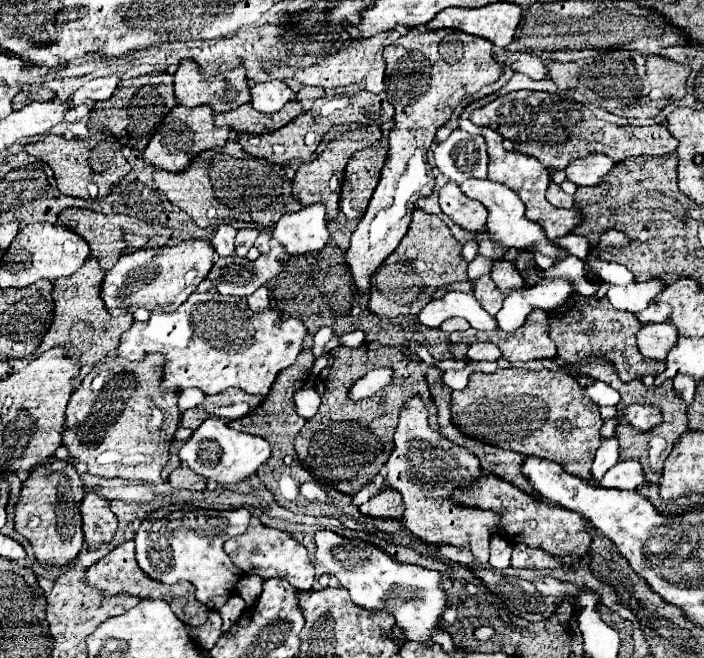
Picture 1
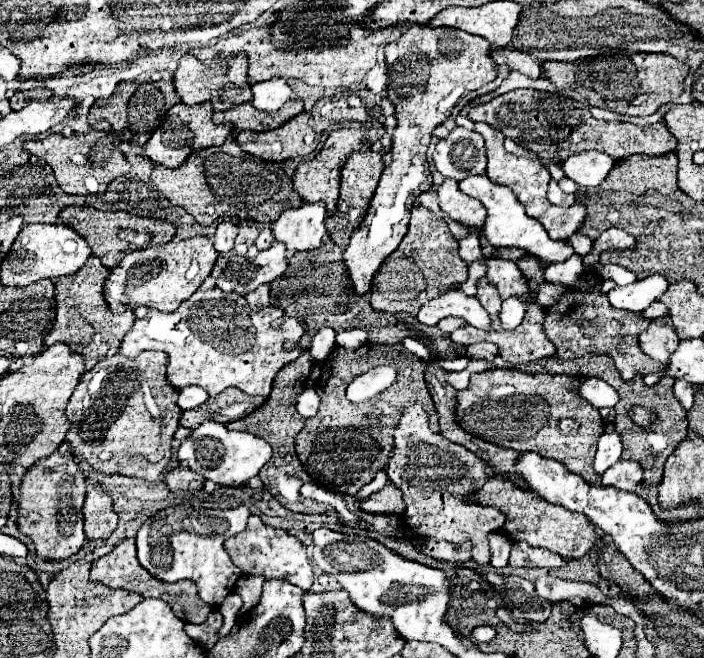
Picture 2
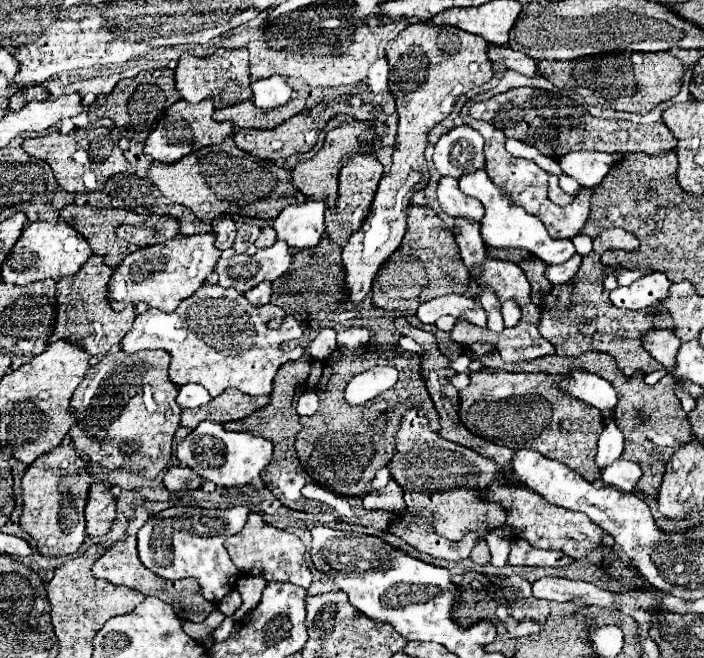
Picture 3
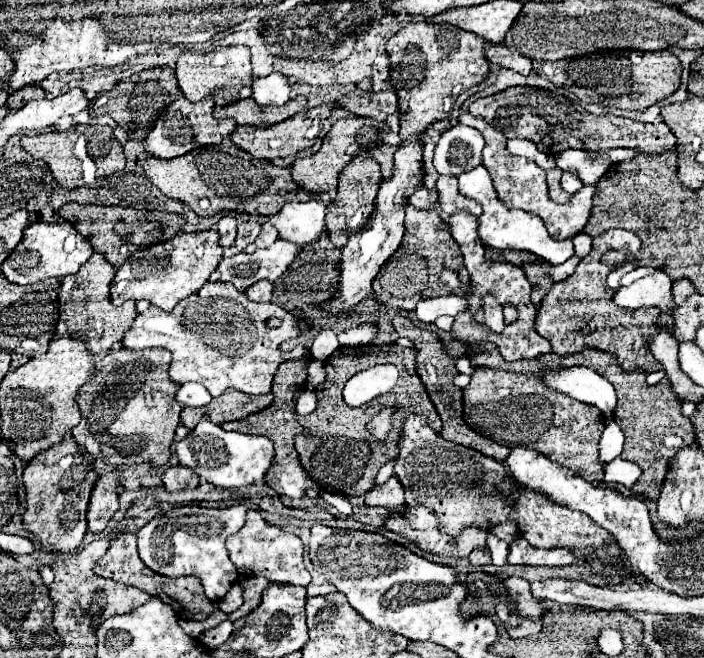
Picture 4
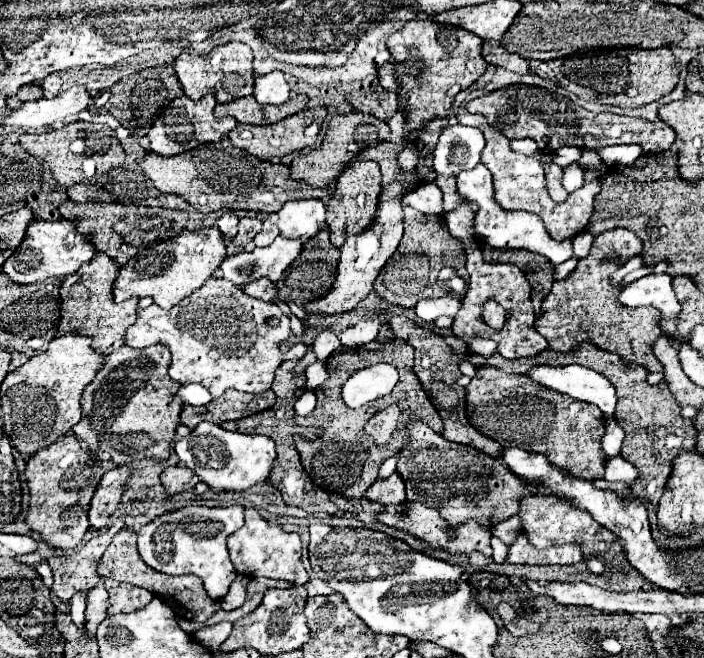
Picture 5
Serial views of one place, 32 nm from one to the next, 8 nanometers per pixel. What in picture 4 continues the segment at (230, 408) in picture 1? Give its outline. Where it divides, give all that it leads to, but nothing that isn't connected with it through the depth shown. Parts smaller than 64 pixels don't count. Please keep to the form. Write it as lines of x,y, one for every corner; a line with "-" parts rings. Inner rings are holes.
228,388
222,396
212,398
210,404
200,408
184,408
182,410
182,424
186,428
196,428
198,422
210,420
216,424
224,424
230,420
246,418
254,412
260,412
262,408
272,404
272,392
262,396
250,396
240,390

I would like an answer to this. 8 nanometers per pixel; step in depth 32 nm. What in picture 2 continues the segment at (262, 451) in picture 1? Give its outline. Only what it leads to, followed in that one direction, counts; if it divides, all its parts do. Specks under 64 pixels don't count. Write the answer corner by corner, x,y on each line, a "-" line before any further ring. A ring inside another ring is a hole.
202,422
178,448
178,460
182,466
200,472
204,478
216,484
246,484
250,478
258,476
260,468
270,460
272,448
266,440
252,436
248,432
228,430
220,422

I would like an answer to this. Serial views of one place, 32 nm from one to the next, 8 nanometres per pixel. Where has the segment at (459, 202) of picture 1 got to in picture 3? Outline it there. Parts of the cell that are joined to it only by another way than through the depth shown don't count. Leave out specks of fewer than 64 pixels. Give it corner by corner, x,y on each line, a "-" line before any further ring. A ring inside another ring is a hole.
442,178
438,184
438,202
444,214
452,218
466,218
480,222
484,216
484,206
476,202
474,198
468,198
460,192
458,180
454,178

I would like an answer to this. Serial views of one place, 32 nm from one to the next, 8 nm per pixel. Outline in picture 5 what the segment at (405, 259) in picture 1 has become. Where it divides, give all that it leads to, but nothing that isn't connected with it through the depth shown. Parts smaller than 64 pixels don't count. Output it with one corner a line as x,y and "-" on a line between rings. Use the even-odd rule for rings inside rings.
404,208
404,236
394,252
392,260
386,262
382,272
374,282
374,292
384,298
390,306
414,308
422,298
436,296
464,296
466,294
466,268
464,268
464,248
450,236
442,216
424,216
414,208

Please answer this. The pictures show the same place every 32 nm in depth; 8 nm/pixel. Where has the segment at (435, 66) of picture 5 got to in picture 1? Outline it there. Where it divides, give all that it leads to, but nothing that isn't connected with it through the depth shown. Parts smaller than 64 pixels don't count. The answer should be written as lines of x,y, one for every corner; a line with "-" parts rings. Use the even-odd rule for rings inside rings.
410,28
392,46
384,48
384,62
386,94
396,110
396,124
388,134
390,150
380,182
346,250
346,262
352,268
360,292
368,290
376,268
398,248
416,202
434,192
436,178
428,164
428,148
434,142
436,130
450,120
454,108
466,96
496,82
502,74
502,64
494,58
492,42
460,30

